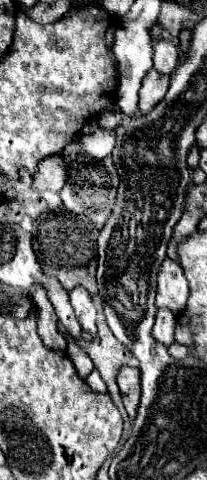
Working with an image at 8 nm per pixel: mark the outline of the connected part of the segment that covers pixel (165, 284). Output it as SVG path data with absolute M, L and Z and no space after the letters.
M165 258L157 278L157 308L173 308L175 314L181 314L189 296L189 282L179 268L179 264L171 258Z

